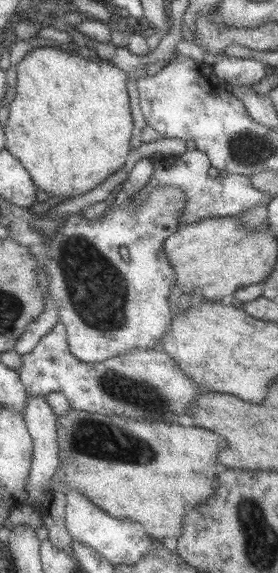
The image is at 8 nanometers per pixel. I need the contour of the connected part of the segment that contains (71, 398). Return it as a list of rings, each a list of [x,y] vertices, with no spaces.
[[[60,322],[52,326],[52,330],[43,338],[40,338],[34,349],[28,351],[28,354],[21,355],[21,360],[22,365],[16,371],[27,396],[34,394],[44,396],[51,392],[57,392],[66,397],[66,401],[73,410],[84,410],[107,416],[180,424],[180,420],[187,422],[188,415],[192,411],[190,407],[196,403],[197,396],[203,390],[197,384],[194,384],[194,381],[189,379],[179,366],[176,366],[177,362],[174,362],[172,357],[169,357],[159,348],[134,349],[97,363],[80,362],[69,351],[65,326]]]

